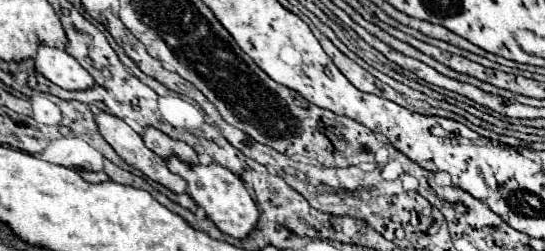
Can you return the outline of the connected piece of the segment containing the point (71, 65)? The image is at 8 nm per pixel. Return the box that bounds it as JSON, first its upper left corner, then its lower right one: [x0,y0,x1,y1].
[35,44,93,90]

